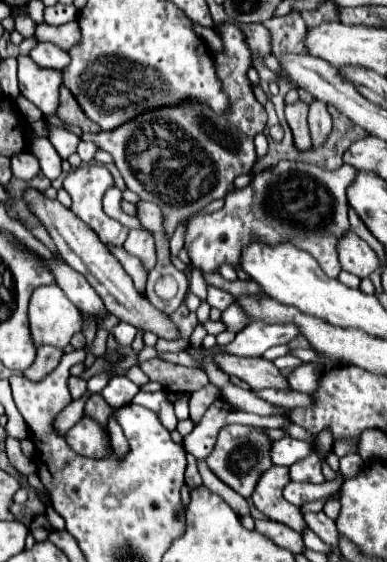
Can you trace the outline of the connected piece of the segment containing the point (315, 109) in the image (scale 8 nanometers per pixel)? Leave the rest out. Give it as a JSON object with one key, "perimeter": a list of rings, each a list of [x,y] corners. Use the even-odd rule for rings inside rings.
{"perimeter":[[[320,101],[310,103],[310,113],[308,113],[308,127],[310,127],[310,137],[312,137],[312,147],[318,149],[326,143],[330,131],[332,131],[332,119]]]}

